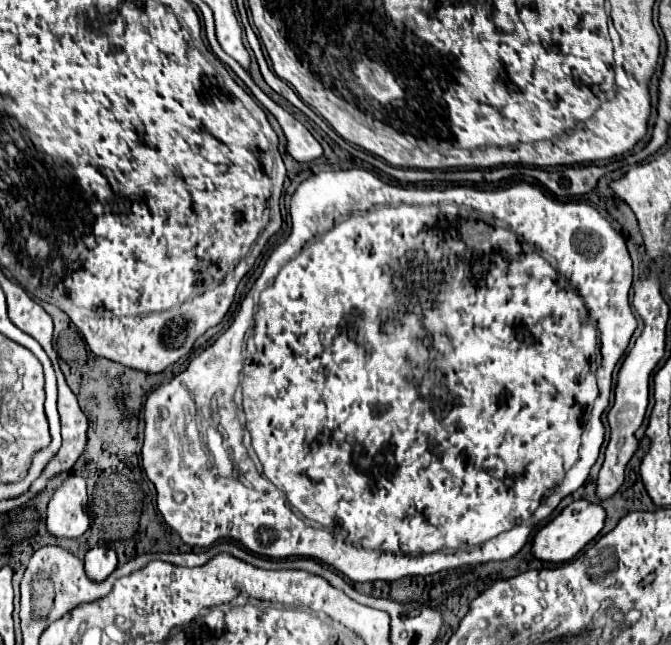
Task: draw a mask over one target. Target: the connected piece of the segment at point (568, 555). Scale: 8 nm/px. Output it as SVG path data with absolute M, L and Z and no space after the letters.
M585 499L573 501L557 517L553 517L545 527L541 527L535 533L531 553L537 559L549 561L549 563L565 563L565 561L571 561L603 529L603 523L605 523L605 511L603 511L601 505L589 503Z

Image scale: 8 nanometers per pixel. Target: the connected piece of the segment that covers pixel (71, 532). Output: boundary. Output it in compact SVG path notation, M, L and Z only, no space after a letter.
M69 477L53 495L47 509L47 533L77 539L89 529L87 491L83 477Z

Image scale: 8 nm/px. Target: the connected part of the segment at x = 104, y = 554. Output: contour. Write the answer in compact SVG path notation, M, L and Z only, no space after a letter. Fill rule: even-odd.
M103 545L103 547L93 547L87 555L85 555L85 575L95 581L101 583L105 581L117 567L117 555L111 547Z

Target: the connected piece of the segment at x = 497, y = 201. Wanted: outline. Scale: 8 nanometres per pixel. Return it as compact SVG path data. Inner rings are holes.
M352 168L352 169L339 169L339 171L323 171L323 173L317 173L309 179L305 179L297 191L293 193L291 197L291 205L289 205L289 213L291 213L291 221L293 221L293 229L291 229L291 235L287 237L285 243L280 244L275 251L271 253L269 261L266 261L263 271L259 278L256 280L251 290L241 301L233 321L233 325L229 327L227 333L223 333L221 339L217 339L211 347L207 347L203 353L195 355L189 363L189 367L177 375L173 381L157 387L145 401L145 443L143 443L143 451L141 451L141 457L143 457L143 469L147 473L147 477L155 483L157 487L157 509L159 513L163 515L165 523L179 533L179 537L191 545L191 547L209 547L213 545L215 541L219 539L231 539L231 541L239 541L245 549L249 549L251 553L257 553L257 555L263 555L263 557L271 557L271 559L285 559L285 557L311 557L319 563L325 563L333 569L337 569L339 573L343 573L345 577L349 577L351 581L355 583L365 583L365 581L377 581L377 579L383 579L383 581L395 581L395 579L401 579L401 577L411 576L426 576L437 573L437 571L443 571L443 569L455 569L455 567L461 567L461 565L479 565L479 563L487 563L487 561L503 561L503 559L509 559L513 557L515 553L519 553L519 549L527 543L531 531L525 531L527 529L527 519L541 507L541 505L549 505L549 507L557 507L559 501L577 491L585 479L589 477L589 469L591 465L597 461L597 455L599 455L599 449L604 442L605 427L601 421L601 416L605 407L609 405L609 398L612 385L612 373L617 365L617 361L623 357L623 347L627 349L629 345L629 339L633 335L633 331L637 329L637 319L633 317L633 311L631 311L631 305L629 305L629 291L631 291L631 283L633 283L633 267L631 267L631 257L629 257L629 251L625 247L625 241L623 237L611 227L611 223L601 217L597 211L595 211L594 206L586 201L568 201L568 203L561 202L555 198L550 198L545 195L543 191L538 186L533 186L528 183L520 182L513 186L509 186L504 189L495 190L481 190L474 188L473 186L450 186L444 190L437 190L432 188L422 189L415 186L400 186L400 185L389 185L389 183L381 180L381 178L372 171L363 168ZM547 257L553 257L557 261L557 269L553 267L551 259L545 259ZM247 349L249 349L249 357L257 351L261 355L261 351L265 349L265 365L249 365L247 361ZM407 375L409 375L409 415L407 411L403 409L403 385L407 383ZM235 391L243 391L243 411L245 411L245 417L247 417L247 425L253 433L253 441L255 441L255 451L265 467L265 473L267 473L267 479L258 472L255 468L254 463L249 465L249 459L245 461L247 465L243 467L241 463L239 465L234 465L233 474L237 481L230 478L221 477L219 471L217 475L217 465L214 461L213 450L208 447L208 442L223 442L224 446L228 446L229 450L233 450L233 441L225 441L225 427L221 425L221 415L219 415L219 409L221 409L221 403L223 401L231 401L235 405L235 415L237 415L238 407L233 401L233 396Z

